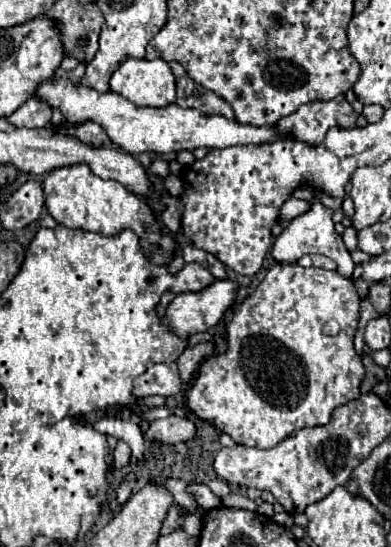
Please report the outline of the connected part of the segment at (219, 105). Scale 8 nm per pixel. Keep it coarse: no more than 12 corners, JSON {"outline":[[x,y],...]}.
{"outline":[[169,62],[177,78],[177,104],[227,114],[233,108],[221,96],[193,82],[179,62]]}

